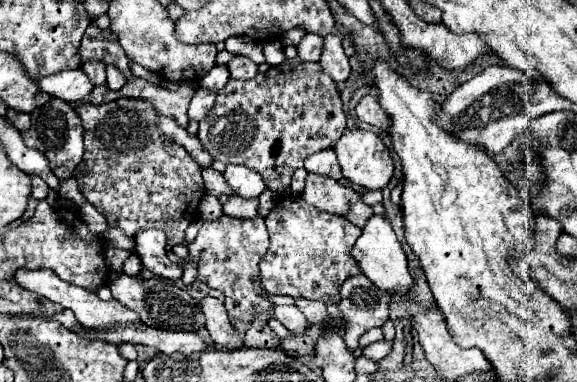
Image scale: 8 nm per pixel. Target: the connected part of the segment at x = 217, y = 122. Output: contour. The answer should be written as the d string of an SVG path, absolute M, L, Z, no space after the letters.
M294 60L294 62L284 62L280 66L272 66L268 72L260 72L256 78L252 80L230 80L220 92L218 92L218 98L216 98L216 104L212 108L212 112L208 112L208 116L200 122L200 130L198 130L198 138L202 142L202 146L212 154L214 160L220 160L224 164L244 164L244 166L250 166L254 168L256 172L262 174L266 186L272 190L272 192L286 192L286 188L290 186L290 180L292 180L292 174L296 168L302 168L304 164L304 158L314 154L314 152L320 152L320 150L326 150L330 146L334 146L334 142L344 134L346 130L346 114L342 110L342 100L340 100L340 94L336 90L336 84L334 80L320 68L318 62L300 62L300 60Z

